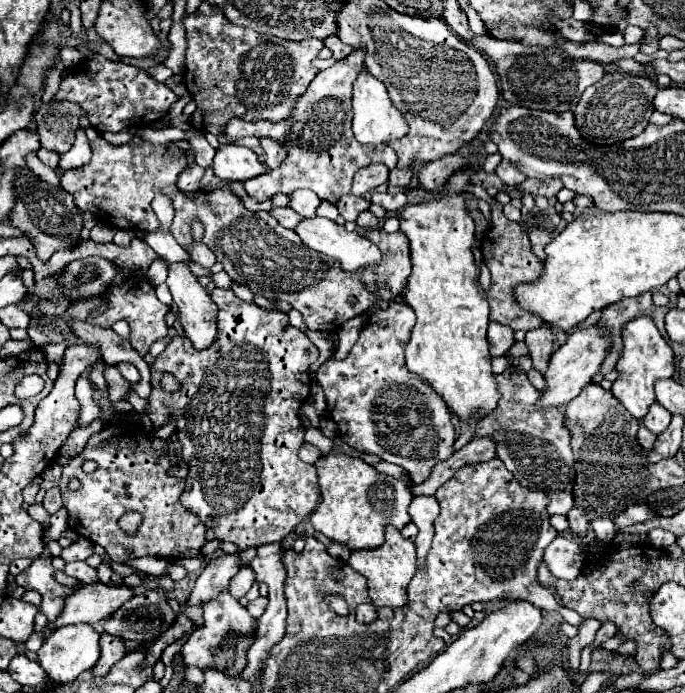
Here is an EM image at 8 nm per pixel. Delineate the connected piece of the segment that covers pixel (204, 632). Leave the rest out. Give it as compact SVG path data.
M221 591L217 597L207 601L203 605L203 611L205 611L205 625L193 629L189 641L181 647L181 655L185 659L185 665L195 665L199 669L217 669L219 671L219 669L225 669L225 663L233 657L233 649L223 651L219 655L213 655L211 647L221 643L229 631L235 631L239 637L249 635L255 627L255 619L249 615L249 611L245 607L239 605L239 601L235 597L229 595L229 591Z

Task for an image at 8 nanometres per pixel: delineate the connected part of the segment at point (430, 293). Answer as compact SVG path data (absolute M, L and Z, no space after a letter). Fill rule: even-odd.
M457 173L447 185L443 197L437 197L429 203L423 205L413 205L413 207L403 207L399 211L399 221L401 221L401 231L409 237L411 241L411 259L413 259L413 273L407 279L403 299L405 303L415 311L417 323L411 331L409 343L405 347L405 359L407 367L411 373L417 373L421 379L425 379L433 391L437 391L449 411L459 417L461 423L461 433L455 441L455 447L467 445L475 437L475 423L489 415L499 401L499 391L497 383L491 371L491 355L489 355L489 345L487 345L487 325L489 325L489 303L487 295L477 281L479 269L475 265L475 257L471 251L471 245L475 245L475 223L467 213L465 199L461 189L469 185L469 173Z

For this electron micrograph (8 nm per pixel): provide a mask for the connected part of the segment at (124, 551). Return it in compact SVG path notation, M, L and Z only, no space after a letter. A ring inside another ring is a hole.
M123 415L119 417L119 425L111 425L109 421L101 431L93 433L83 449L83 453L63 465L59 491L63 499L63 507L67 509L69 529L77 535L89 539L91 543L101 545L111 561L123 563L129 559L153 555L163 559L179 559L179 557L201 557L201 549L205 545L205 525L187 511L179 497L185 491L185 481L169 475L169 469L175 465L173 447L165 447L161 453L153 449L151 437L143 431L139 421ZM83 461L97 461L97 471L83 473ZM77 477L81 481L79 491L69 491L67 481ZM127 511L145 511L143 523L135 537L125 535L117 521Z

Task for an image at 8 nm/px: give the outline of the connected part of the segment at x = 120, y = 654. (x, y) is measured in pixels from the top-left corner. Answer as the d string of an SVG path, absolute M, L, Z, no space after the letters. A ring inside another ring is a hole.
M103 633L101 635L101 659L97 661L97 667L93 667L93 673L95 675L107 675L109 669L125 657L125 653L127 653L125 641L121 641L119 637Z

